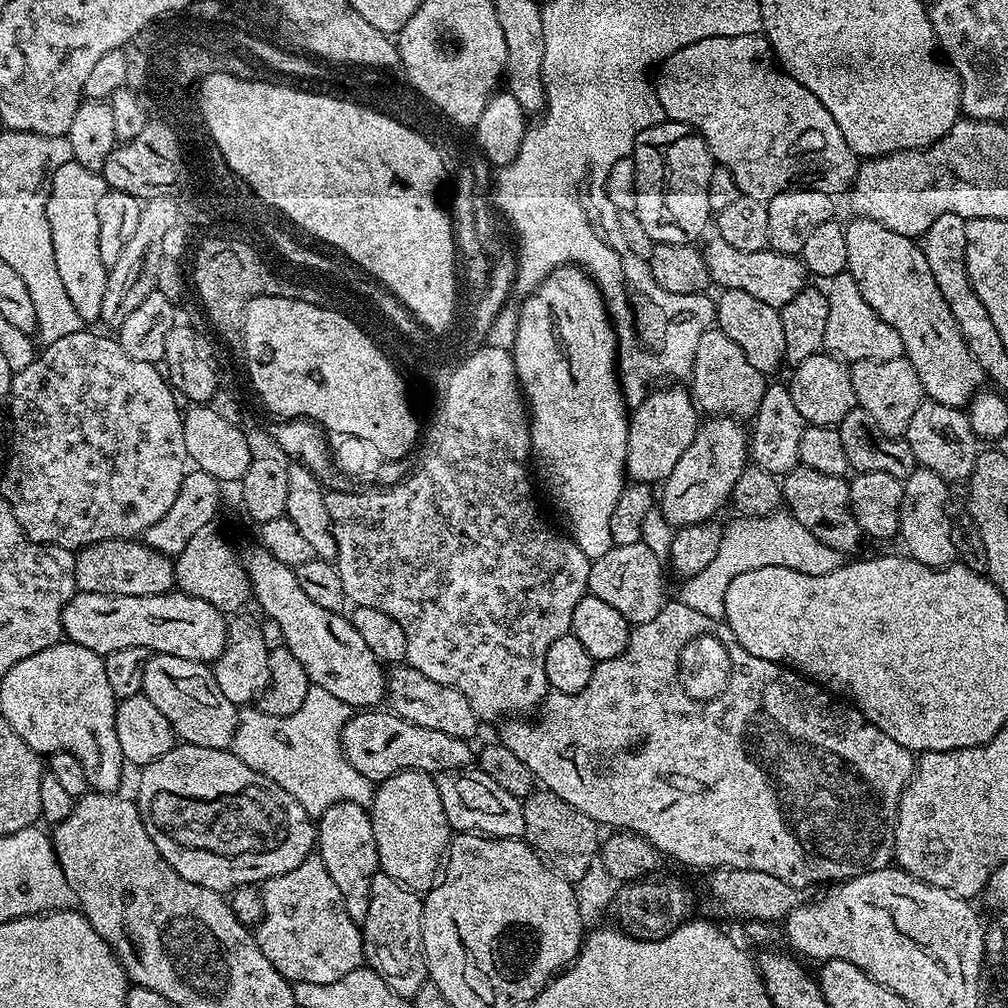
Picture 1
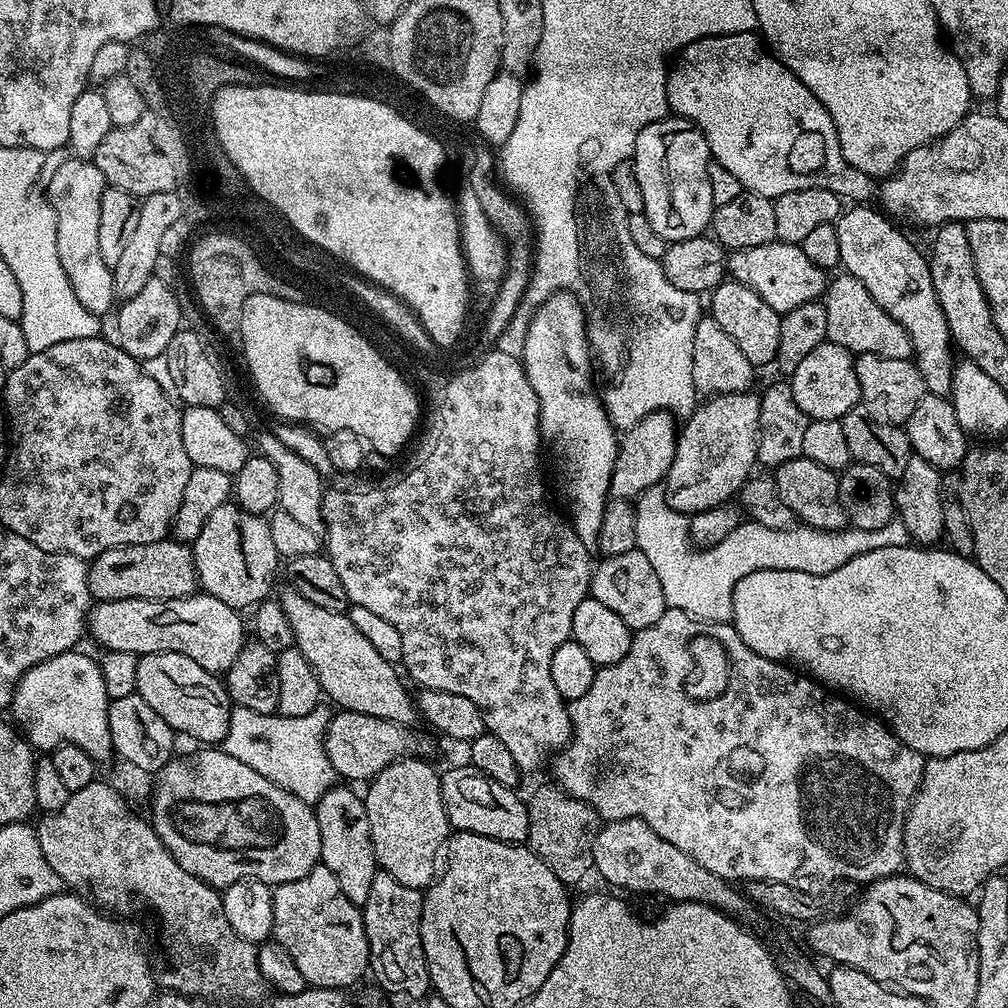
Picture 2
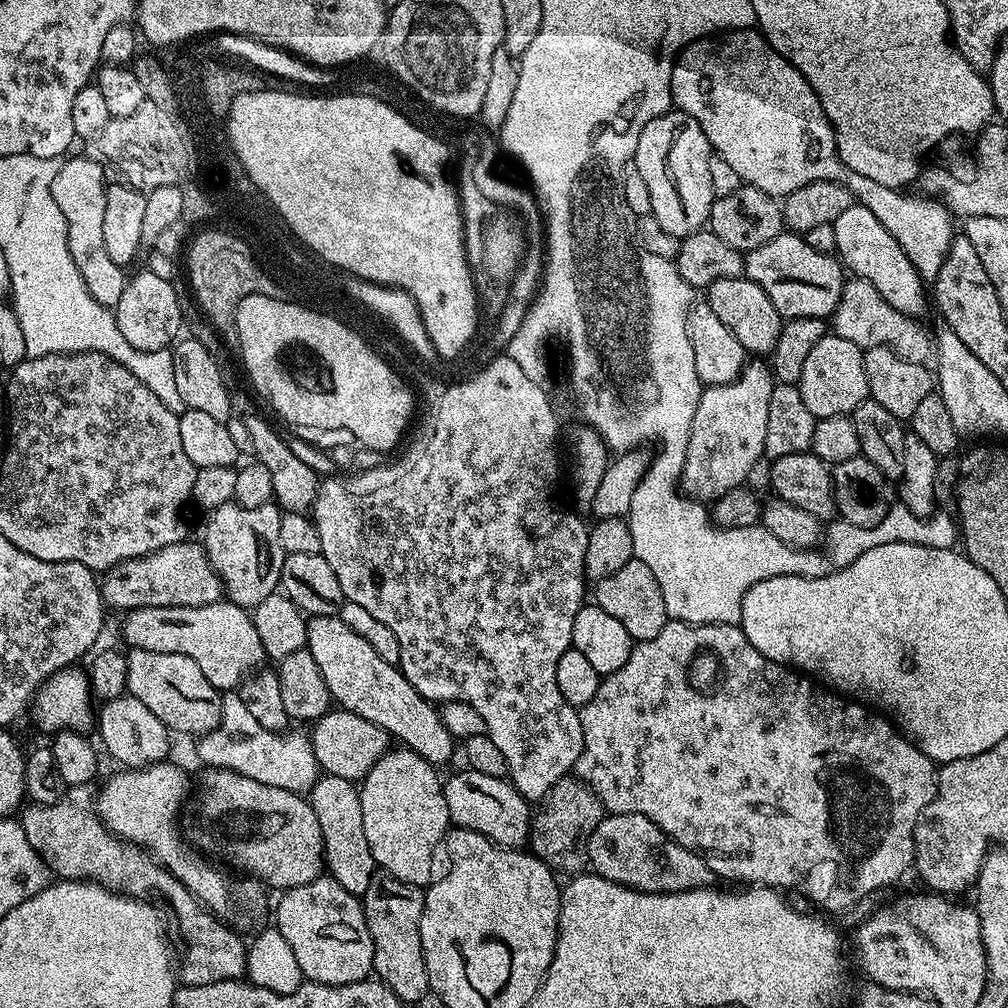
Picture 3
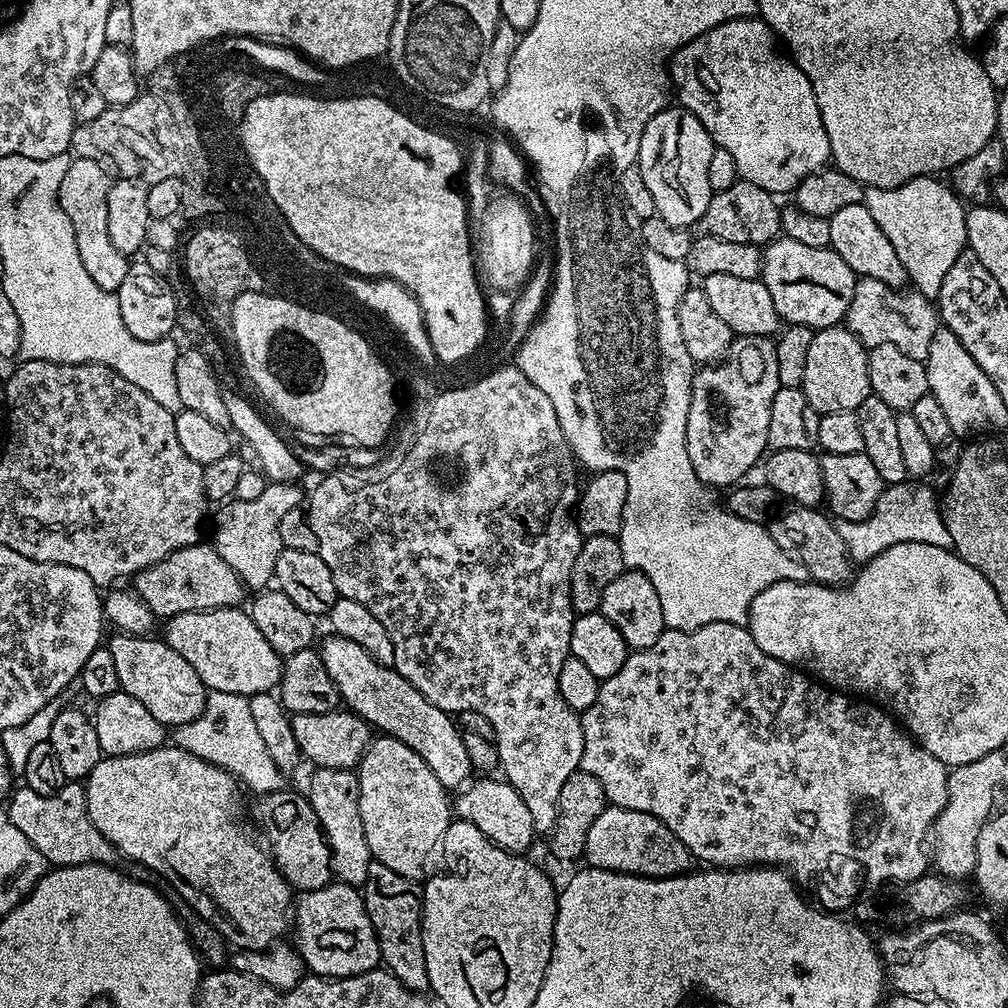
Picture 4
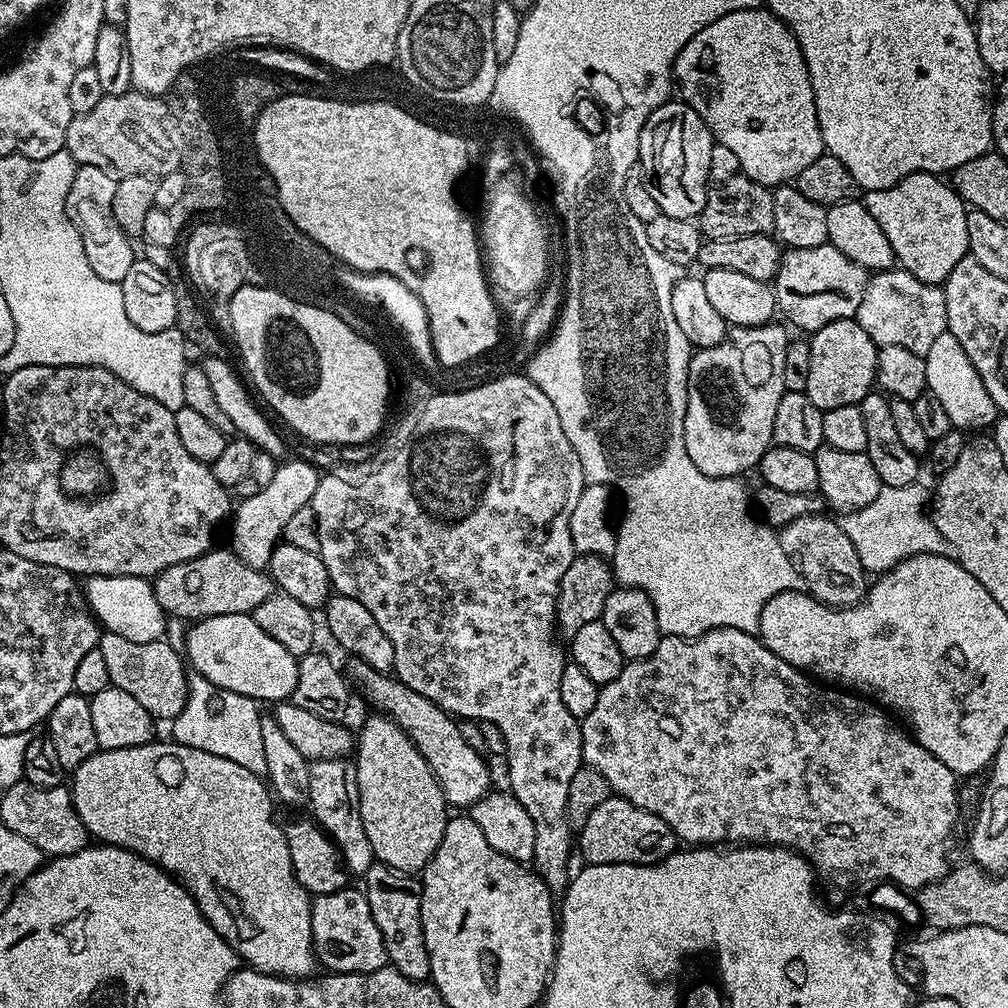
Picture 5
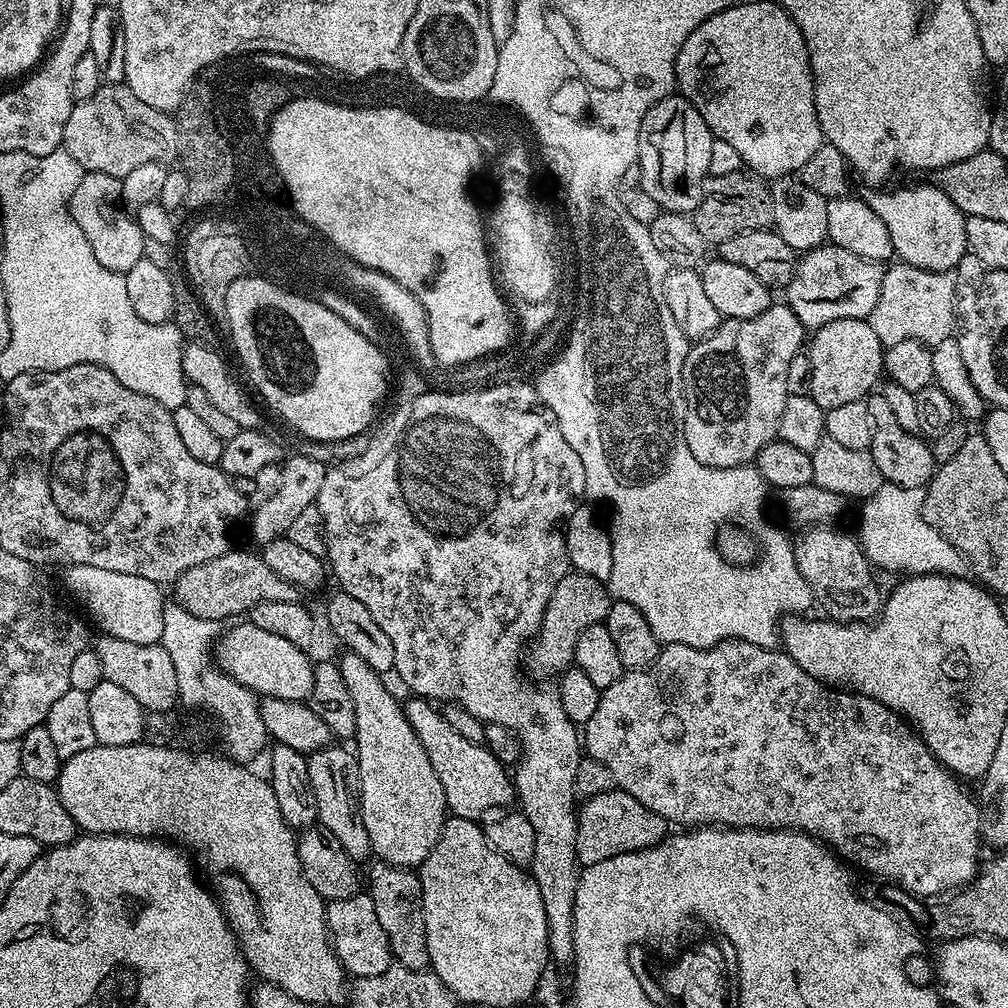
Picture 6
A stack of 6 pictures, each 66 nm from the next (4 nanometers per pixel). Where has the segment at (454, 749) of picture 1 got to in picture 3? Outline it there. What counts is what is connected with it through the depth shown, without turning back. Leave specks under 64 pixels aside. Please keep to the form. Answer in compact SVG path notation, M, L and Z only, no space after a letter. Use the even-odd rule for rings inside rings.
M330 710L316 719L310 728L310 739L319 771L353 782L363 781L366 773L390 748L389 734L382 730L382 726L366 722L366 718L358 718L358 714L343 710Z

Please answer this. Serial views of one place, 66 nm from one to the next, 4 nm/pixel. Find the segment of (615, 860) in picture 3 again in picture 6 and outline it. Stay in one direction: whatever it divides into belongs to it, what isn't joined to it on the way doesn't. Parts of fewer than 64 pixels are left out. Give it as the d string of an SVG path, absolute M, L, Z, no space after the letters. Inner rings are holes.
M619 790L598 794L579 805L576 818L576 859L587 866L614 858L618 854L630 854L652 848L669 835L670 825L654 810L646 810L638 798Z

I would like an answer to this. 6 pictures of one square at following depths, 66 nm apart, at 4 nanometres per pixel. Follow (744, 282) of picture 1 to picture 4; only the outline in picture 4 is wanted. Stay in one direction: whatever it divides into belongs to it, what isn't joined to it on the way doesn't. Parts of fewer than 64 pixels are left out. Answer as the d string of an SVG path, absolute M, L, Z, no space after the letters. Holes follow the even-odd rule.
M781 235L763 249L760 279L766 290L770 290L774 310L778 310L785 325L797 324L819 330L837 327L847 317L858 277L842 258L838 258L832 247L805 246Z

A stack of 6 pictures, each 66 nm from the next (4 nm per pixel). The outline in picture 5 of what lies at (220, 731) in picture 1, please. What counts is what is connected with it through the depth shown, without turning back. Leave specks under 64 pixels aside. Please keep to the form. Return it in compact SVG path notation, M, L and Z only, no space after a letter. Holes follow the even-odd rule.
M105 631L100 637L98 647L102 650L102 658L106 658L106 666L110 669L110 685L118 690L126 690L157 721L175 720L188 701L188 678L186 660L167 639L131 640L122 638L122 634Z

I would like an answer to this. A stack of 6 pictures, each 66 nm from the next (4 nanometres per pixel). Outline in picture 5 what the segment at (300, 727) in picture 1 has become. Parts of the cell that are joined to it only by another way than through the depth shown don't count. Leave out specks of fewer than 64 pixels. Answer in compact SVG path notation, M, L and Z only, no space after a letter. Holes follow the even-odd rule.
M195 674L188 678L188 701L175 720L171 721L171 739L182 746L190 746L194 750L206 750L206 754L218 754L218 758L230 758L230 762L238 762L238 766L246 766L246 770L257 774L266 773L266 754L262 754L262 726L260 725L261 709L257 701L246 698L242 694L234 694L234 690L222 690L214 686L205 676Z

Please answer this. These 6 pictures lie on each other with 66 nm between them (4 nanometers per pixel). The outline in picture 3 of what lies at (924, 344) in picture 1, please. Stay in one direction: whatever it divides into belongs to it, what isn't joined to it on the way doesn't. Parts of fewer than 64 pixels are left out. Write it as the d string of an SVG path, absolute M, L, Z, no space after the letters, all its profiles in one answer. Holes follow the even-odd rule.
M853 202L850 210L838 214L831 226L836 243L835 255L855 279L870 282L870 286L874 286L874 290L878 290L878 294L894 306L894 310L913 318L923 317L926 281L920 277L918 270L914 270L914 262L906 258L902 246L894 242L894 234L890 234L890 230L886 230L886 226L882 226L882 222L866 210L866 206Z

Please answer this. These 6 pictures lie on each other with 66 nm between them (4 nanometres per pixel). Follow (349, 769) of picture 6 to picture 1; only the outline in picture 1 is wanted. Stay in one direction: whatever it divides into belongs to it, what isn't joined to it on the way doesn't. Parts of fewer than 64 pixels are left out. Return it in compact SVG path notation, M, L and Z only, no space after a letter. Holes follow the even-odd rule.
M338 802L318 817L316 829L318 854L338 886L346 914L358 925L363 925L366 910L370 910L370 882L380 866L378 846L374 842L374 826L369 809L363 804Z

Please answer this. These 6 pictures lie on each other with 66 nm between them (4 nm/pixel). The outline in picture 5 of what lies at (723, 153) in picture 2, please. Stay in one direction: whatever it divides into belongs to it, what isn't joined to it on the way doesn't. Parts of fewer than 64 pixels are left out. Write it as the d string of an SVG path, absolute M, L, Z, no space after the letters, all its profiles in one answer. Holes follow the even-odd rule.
M767 7L734 10L698 30L676 56L672 74L679 99L706 122L715 143L734 150L741 173L754 182L765 186L787 185L824 152L814 90L804 55L794 34ZM935 172L910 174L894 186L875 192L874 198L867 201L867 206L870 214L874 214L874 222L882 226L882 234L886 234L887 240L890 241L890 246L896 255L896 264L914 274L918 282L943 285L950 270L954 270L954 266L958 266L958 262L962 262L962 258L969 255L966 230L969 209L951 183Z

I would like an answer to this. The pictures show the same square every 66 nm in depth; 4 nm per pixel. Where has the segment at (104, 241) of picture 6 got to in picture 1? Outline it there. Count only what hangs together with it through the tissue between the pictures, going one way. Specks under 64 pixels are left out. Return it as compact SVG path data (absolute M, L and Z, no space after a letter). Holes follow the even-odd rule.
M72 159L58 166L47 190L46 218L50 222L54 266L58 266L58 278L62 278L67 297L83 323L95 325L100 318L102 296L106 294L108 281L108 268L102 262L102 254L98 254L98 201L106 190L104 177L99 172L86 170L86 166Z

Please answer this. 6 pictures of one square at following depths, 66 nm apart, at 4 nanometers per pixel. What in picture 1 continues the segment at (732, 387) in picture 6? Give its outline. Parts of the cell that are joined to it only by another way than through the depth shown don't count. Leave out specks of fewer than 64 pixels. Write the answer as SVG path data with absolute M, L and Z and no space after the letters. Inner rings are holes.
M713 416L705 421L697 427L686 454L678 458L678 466L670 470L658 492L658 510L668 525L676 528L712 520L715 512L731 501L734 482L750 460L750 436L741 421L731 416Z

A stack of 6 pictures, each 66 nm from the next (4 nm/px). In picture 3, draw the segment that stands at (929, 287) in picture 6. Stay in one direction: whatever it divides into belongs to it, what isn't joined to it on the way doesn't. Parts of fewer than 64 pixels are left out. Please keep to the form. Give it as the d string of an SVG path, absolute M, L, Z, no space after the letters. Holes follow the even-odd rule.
M855 278L845 279L838 306L830 317L831 331L846 338L846 342L854 342L854 346L862 349L886 346L894 350L898 358L906 358L906 362L924 364L927 356L929 359L934 344L930 336L924 333L920 323L919 319L894 310L894 306L890 306L890 302L886 302L886 298L882 298L882 294L878 294L878 290L870 286L870 282Z

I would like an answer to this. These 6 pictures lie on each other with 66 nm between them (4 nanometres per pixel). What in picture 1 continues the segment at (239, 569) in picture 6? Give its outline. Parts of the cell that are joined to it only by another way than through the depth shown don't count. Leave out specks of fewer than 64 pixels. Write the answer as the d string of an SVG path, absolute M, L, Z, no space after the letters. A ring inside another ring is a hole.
M136 538L103 540L75 553L74 578L79 591L119 596L163 596L173 591L176 566L167 551L159 552Z

